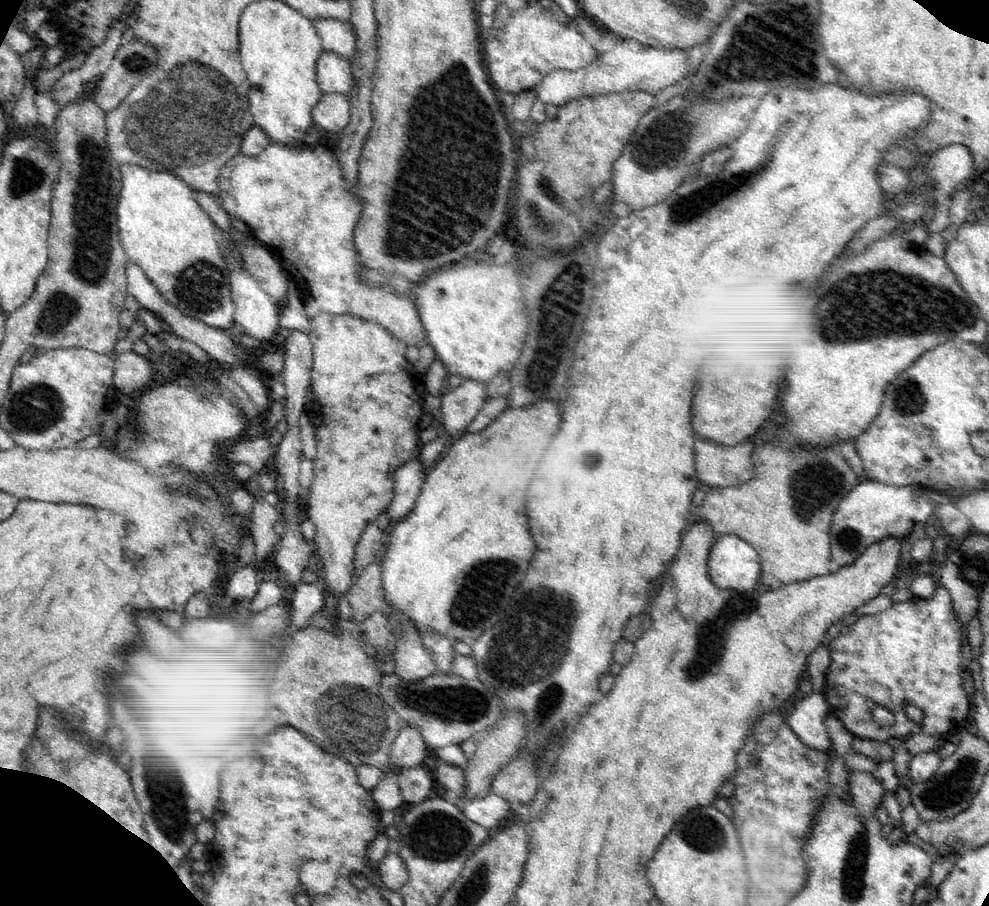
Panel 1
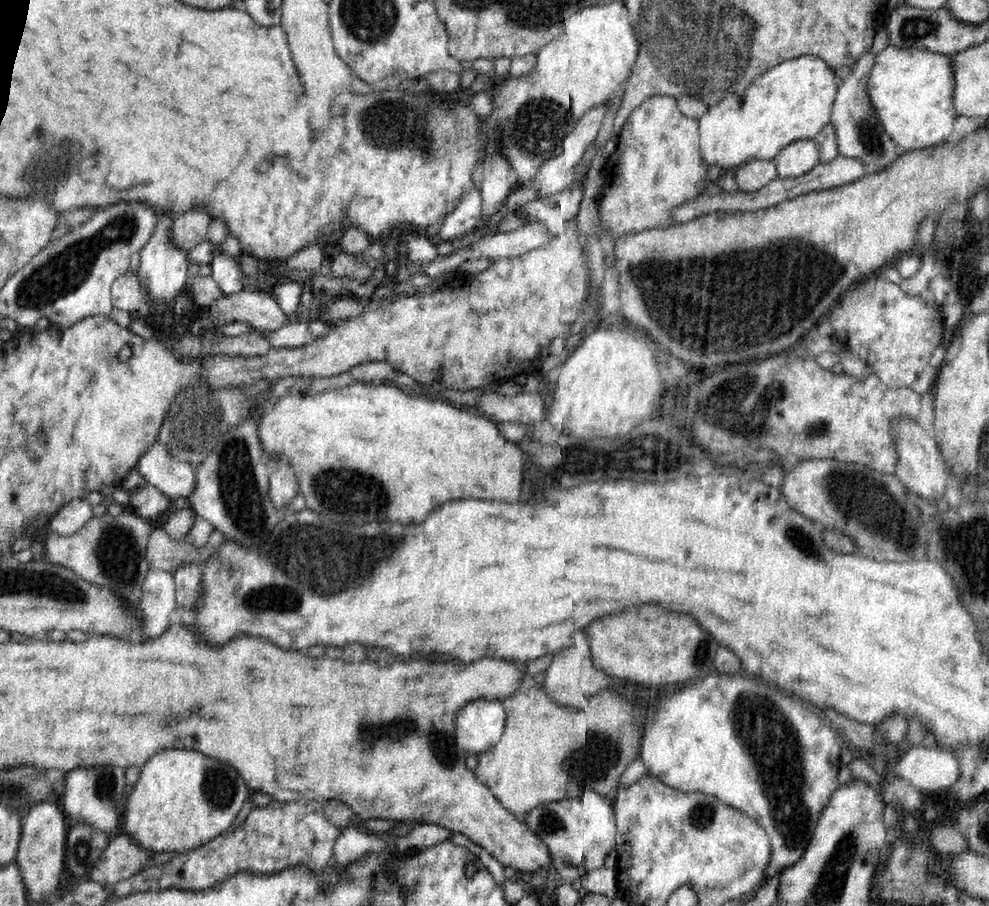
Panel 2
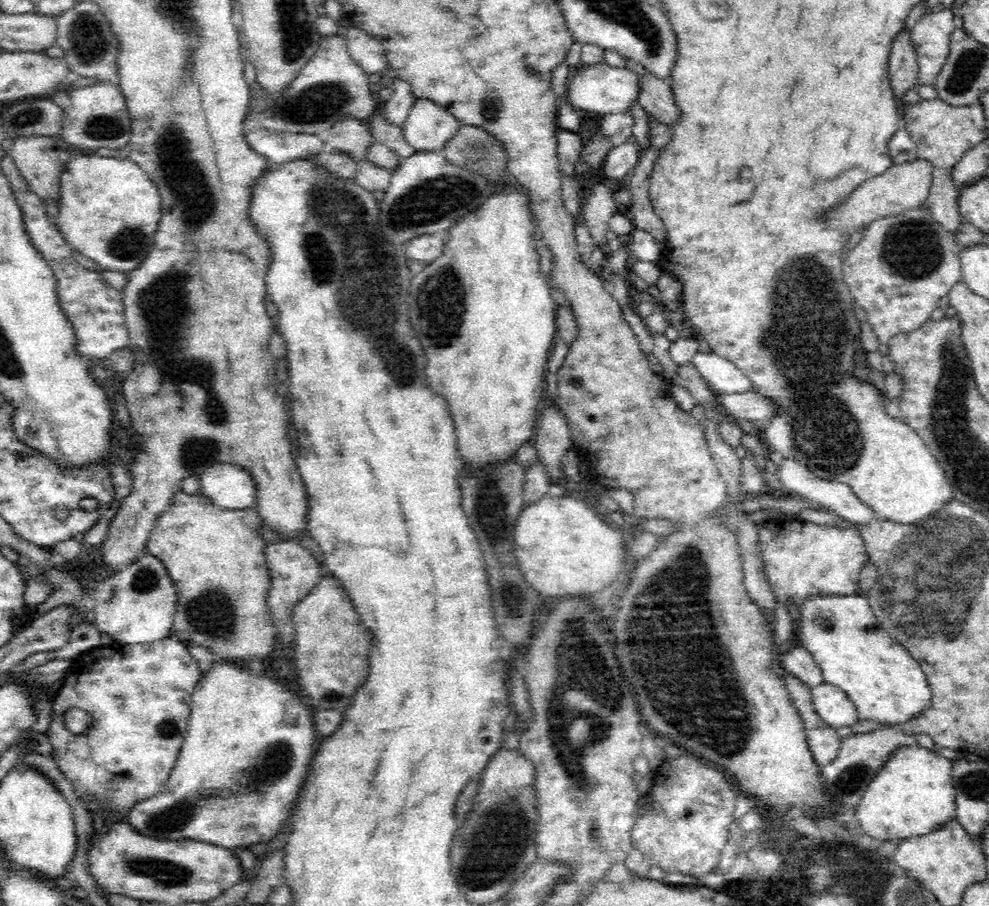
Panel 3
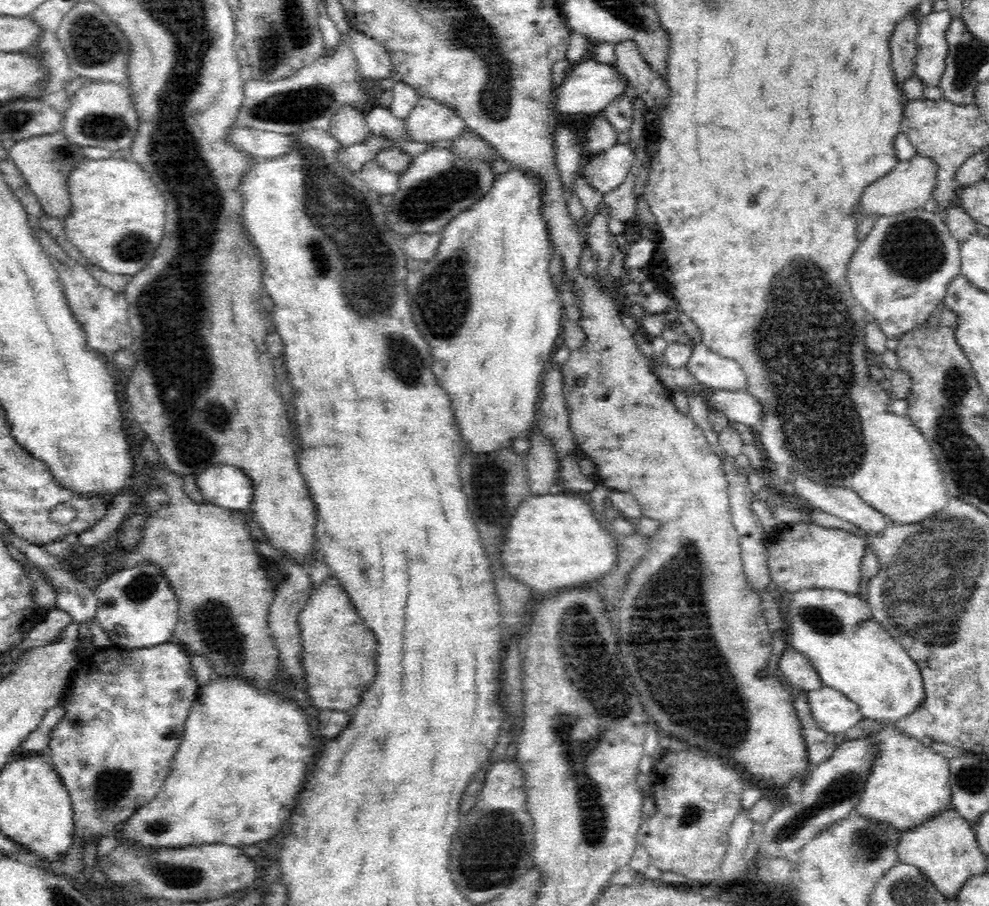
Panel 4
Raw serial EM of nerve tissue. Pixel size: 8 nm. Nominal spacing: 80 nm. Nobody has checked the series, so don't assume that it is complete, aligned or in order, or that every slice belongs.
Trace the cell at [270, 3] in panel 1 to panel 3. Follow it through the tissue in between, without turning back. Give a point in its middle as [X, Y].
[887, 684]

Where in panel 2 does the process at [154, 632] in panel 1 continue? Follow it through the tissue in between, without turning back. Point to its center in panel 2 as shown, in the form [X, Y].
[190, 229]

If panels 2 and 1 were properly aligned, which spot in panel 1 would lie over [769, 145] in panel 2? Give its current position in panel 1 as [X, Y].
[313, 89]

